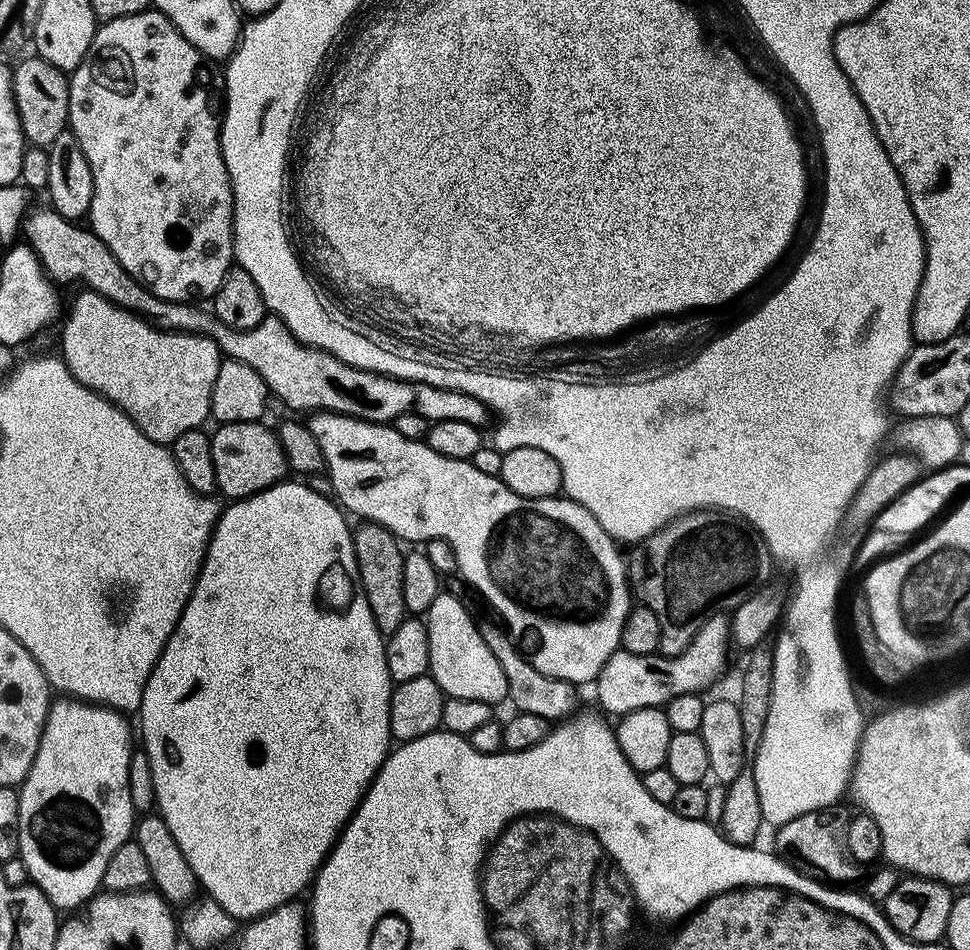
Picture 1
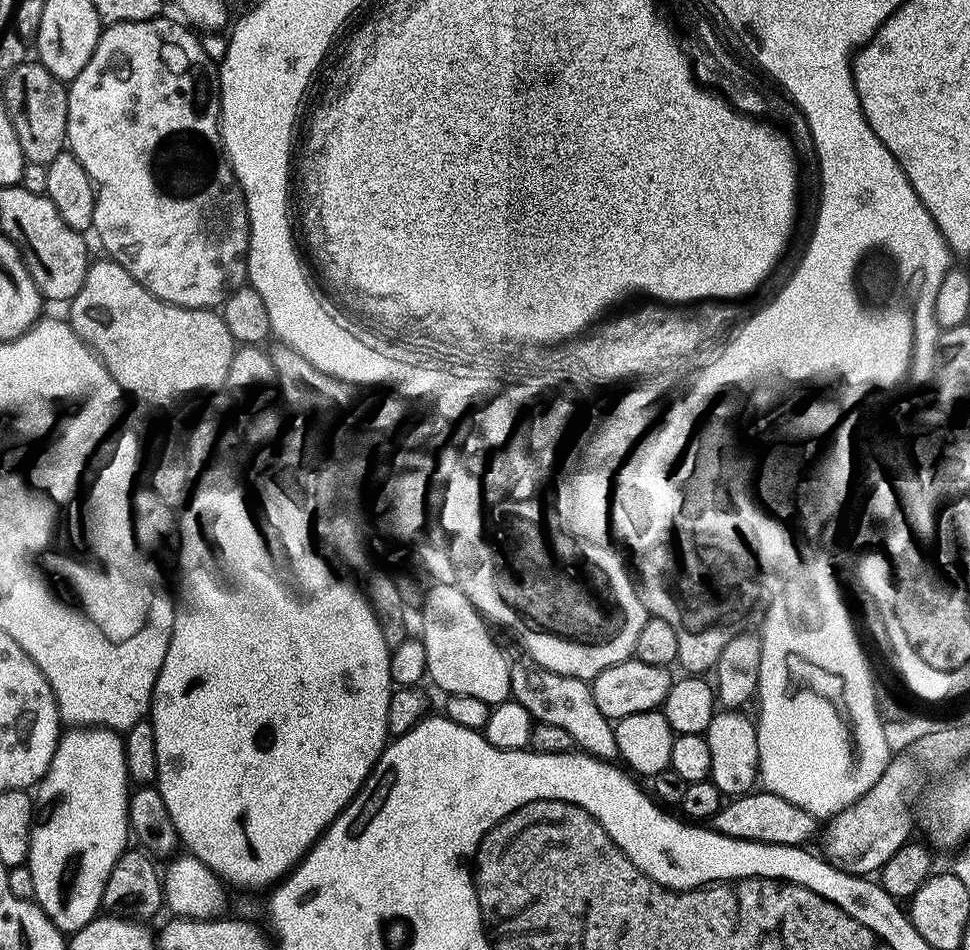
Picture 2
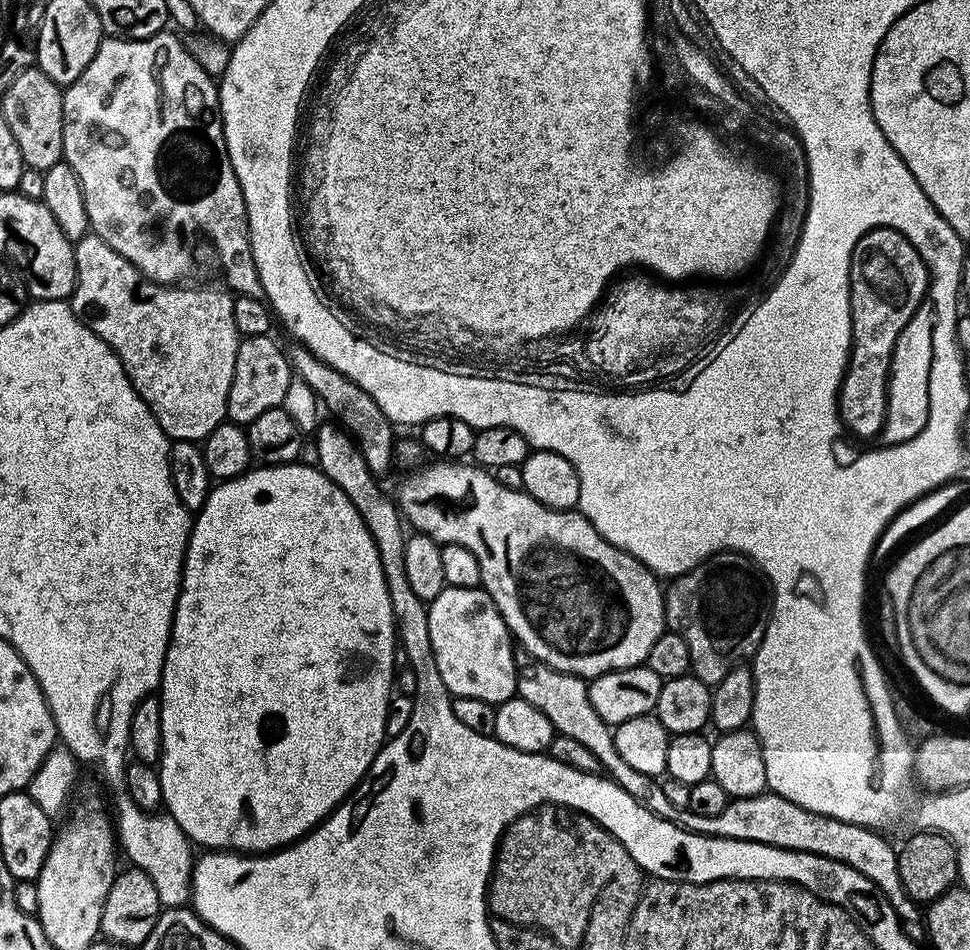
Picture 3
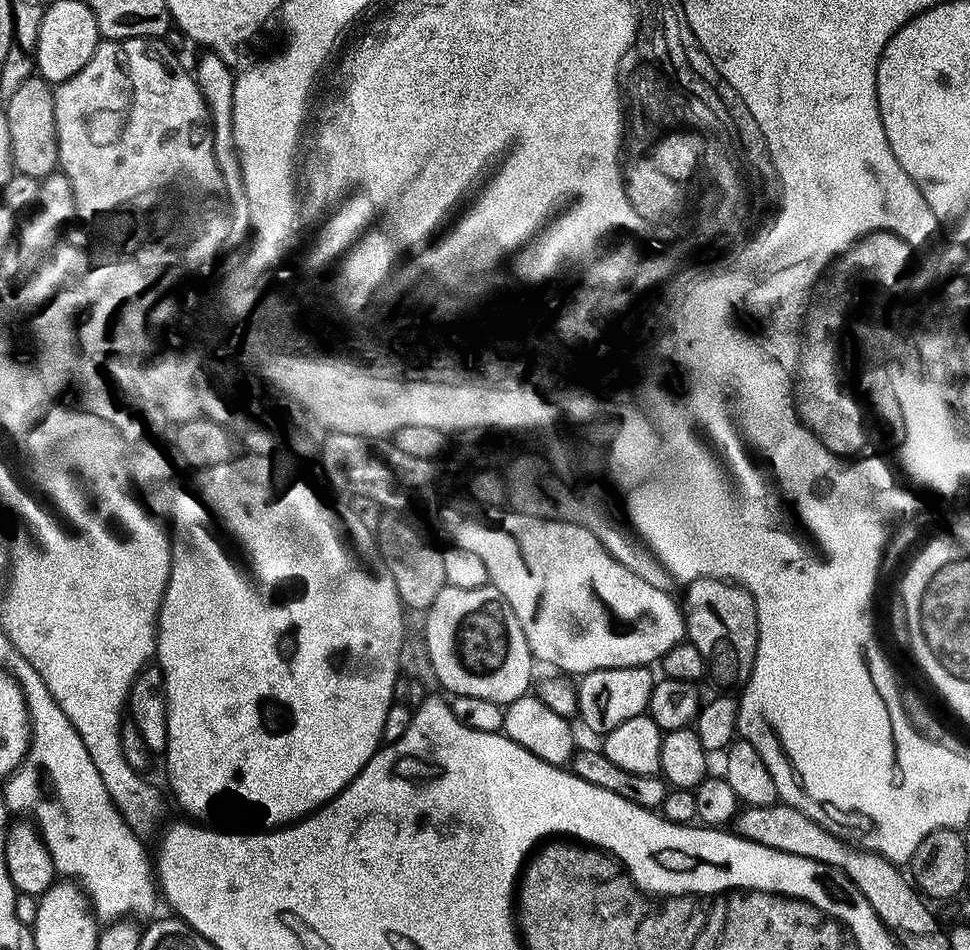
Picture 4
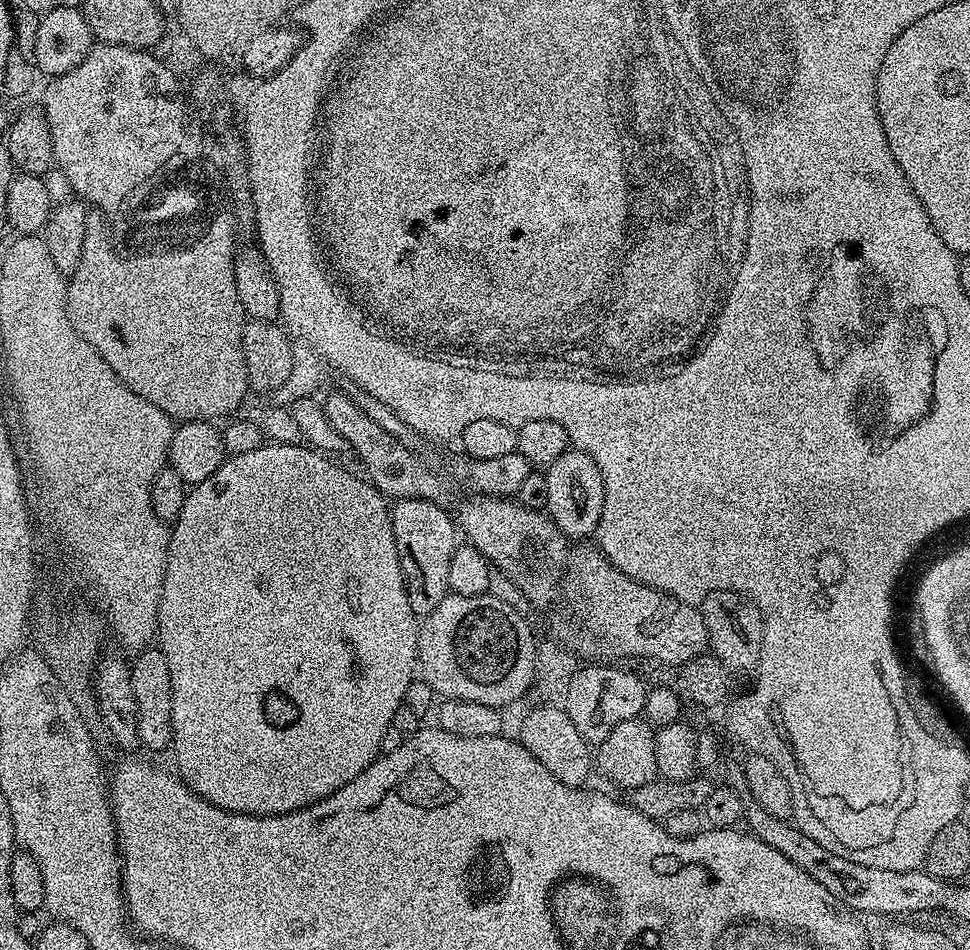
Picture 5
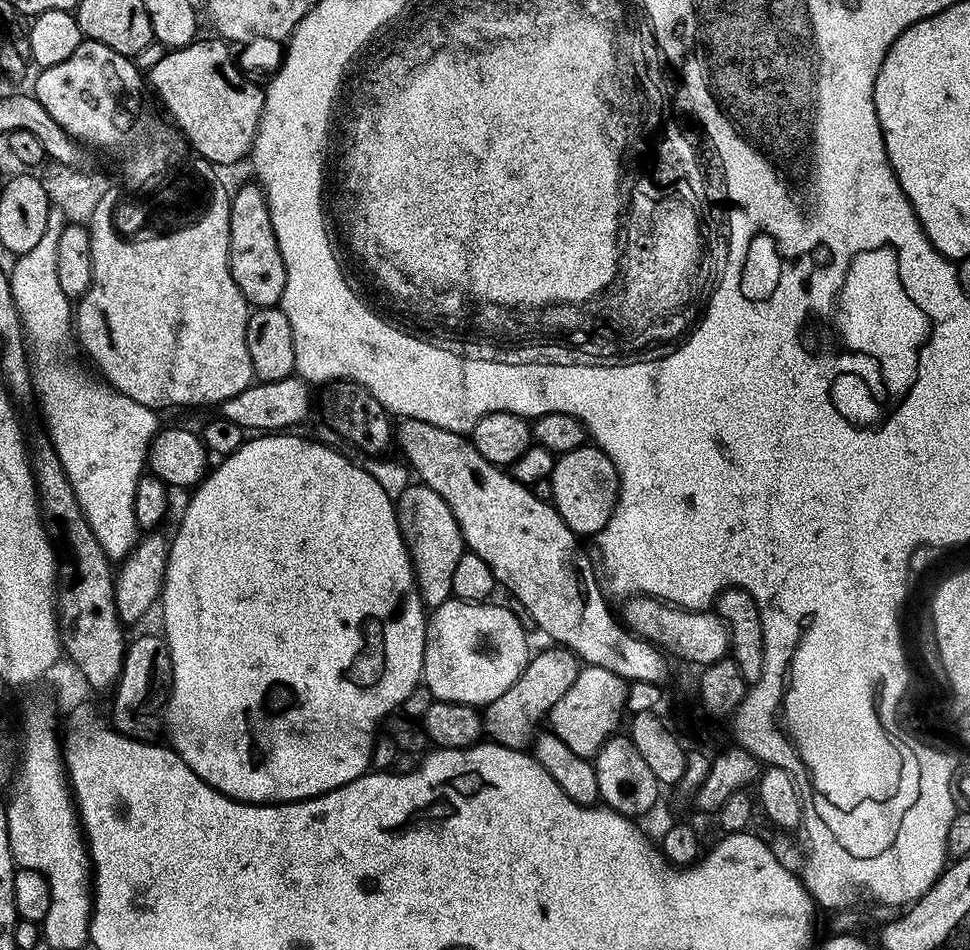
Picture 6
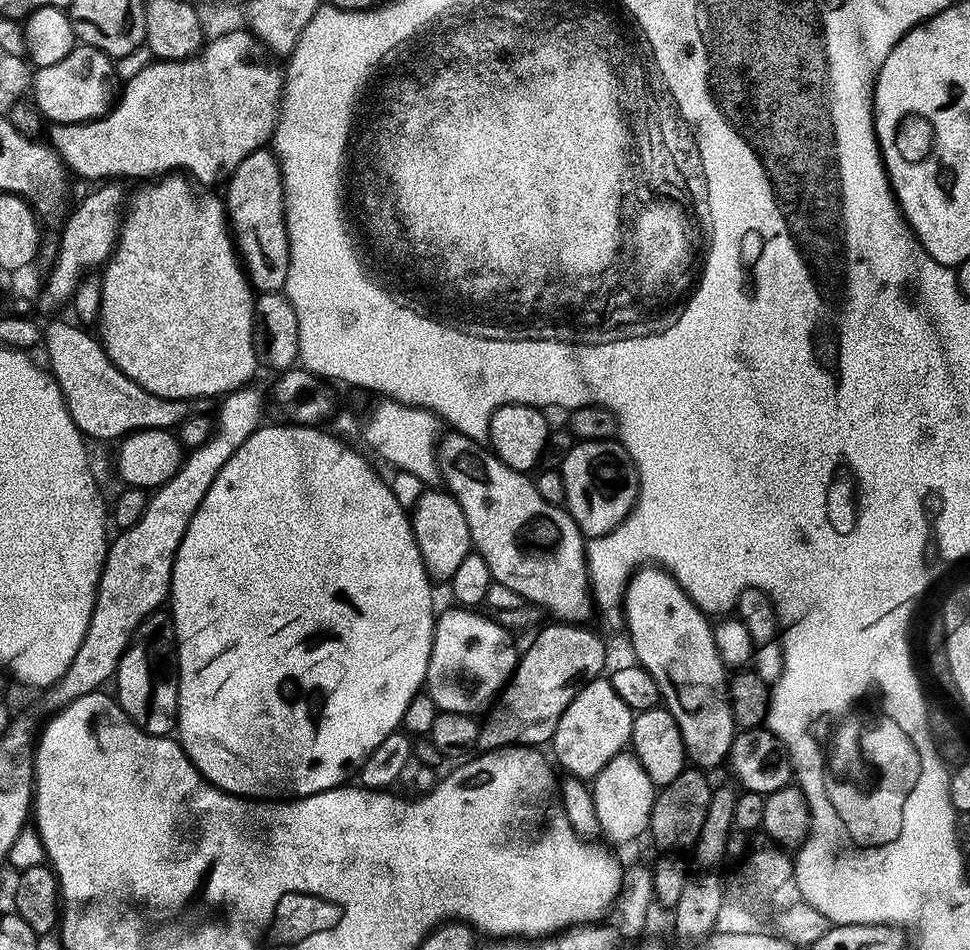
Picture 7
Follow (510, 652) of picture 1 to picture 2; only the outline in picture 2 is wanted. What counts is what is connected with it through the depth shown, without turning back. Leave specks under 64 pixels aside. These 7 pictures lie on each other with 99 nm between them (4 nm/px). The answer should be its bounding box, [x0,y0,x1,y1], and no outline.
[509,656,619,762]

